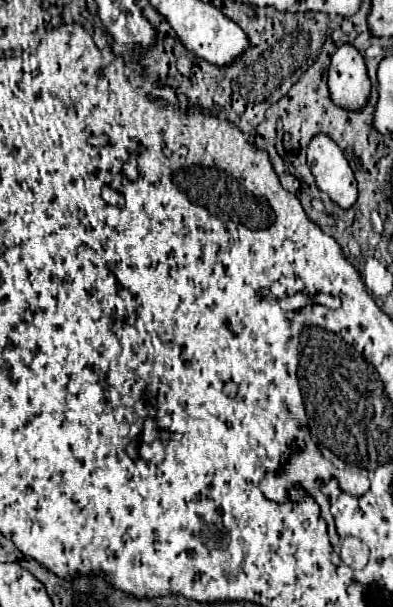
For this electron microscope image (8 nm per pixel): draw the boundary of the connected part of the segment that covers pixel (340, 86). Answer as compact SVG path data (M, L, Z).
M341 46L329 66L329 92L337 106L359 110L369 98L371 82L365 60L353 46Z

